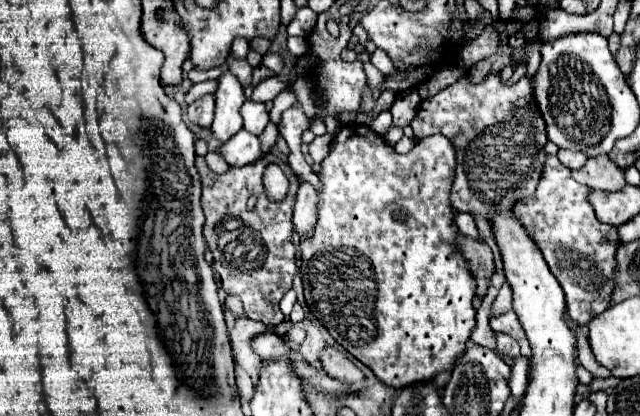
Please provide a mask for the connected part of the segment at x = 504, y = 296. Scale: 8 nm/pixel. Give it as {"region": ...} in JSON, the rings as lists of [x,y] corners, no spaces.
{"region":[[[504,284],[504,286],[500,288],[500,292],[498,292],[498,296],[496,296],[494,304],[492,304],[492,310],[490,310],[490,318],[494,318],[494,316],[502,316],[502,314],[510,312],[510,308],[512,308],[510,304],[512,304],[510,286],[508,286],[508,284]]]}

